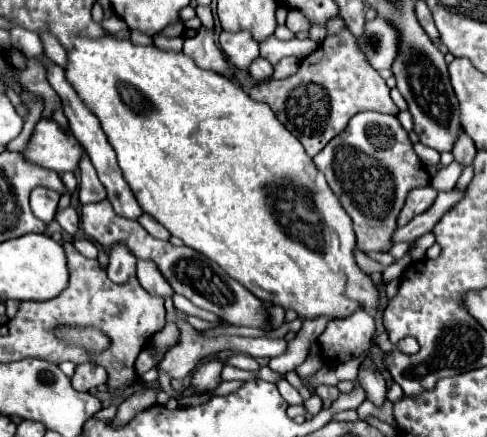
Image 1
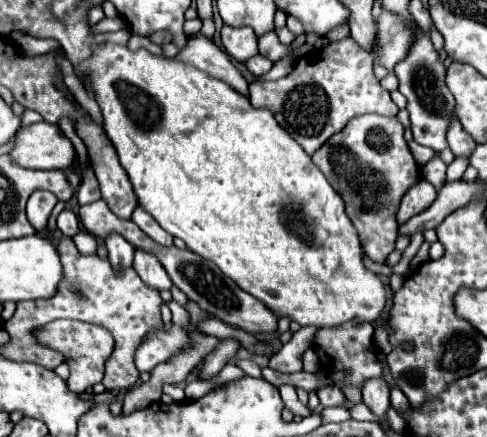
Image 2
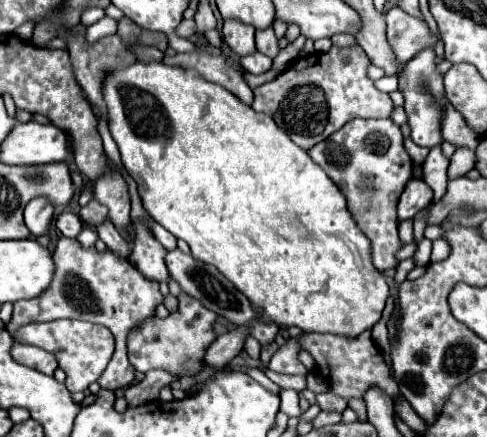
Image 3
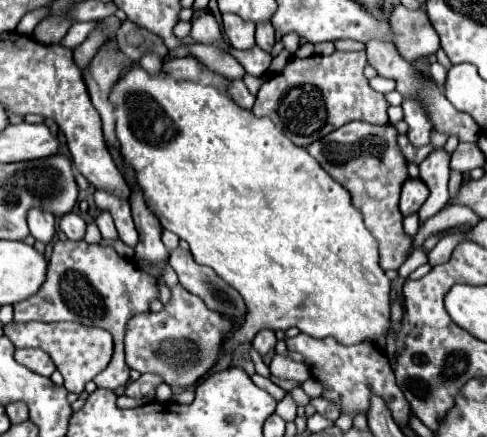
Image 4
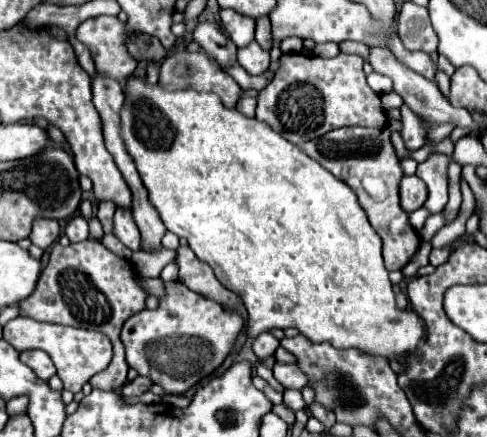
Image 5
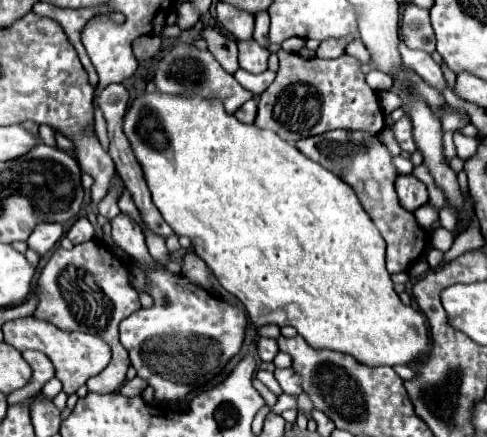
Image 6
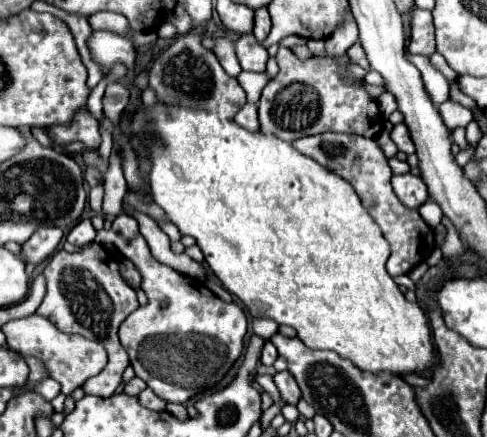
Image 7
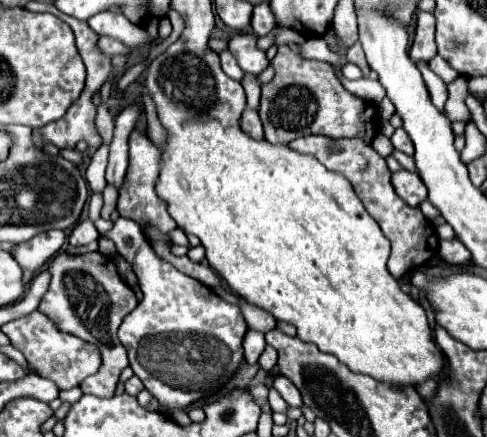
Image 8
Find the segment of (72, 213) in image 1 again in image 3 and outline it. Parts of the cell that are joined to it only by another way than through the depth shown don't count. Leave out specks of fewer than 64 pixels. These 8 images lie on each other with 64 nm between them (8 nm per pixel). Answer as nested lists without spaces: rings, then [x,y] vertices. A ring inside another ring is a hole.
[[[62,212],[56,216],[56,228],[62,232],[62,236],[76,238],[82,230],[82,220],[72,212]]]

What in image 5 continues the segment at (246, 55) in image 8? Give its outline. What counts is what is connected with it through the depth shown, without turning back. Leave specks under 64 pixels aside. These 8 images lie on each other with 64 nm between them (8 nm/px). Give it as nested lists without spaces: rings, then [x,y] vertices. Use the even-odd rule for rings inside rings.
[[[256,42],[244,46],[244,48],[238,48],[236,52],[236,60],[240,66],[244,66],[244,70],[252,76],[256,74],[262,74],[268,70],[268,64],[270,64],[270,54],[266,50],[262,50]]]

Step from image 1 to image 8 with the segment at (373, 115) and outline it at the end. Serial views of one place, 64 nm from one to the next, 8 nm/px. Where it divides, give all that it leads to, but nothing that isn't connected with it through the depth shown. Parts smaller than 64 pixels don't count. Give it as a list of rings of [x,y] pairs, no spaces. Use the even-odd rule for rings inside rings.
[[[302,136],[288,144],[292,150],[300,154],[312,154],[320,164],[328,170],[342,174],[354,186],[354,192],[362,200],[368,214],[378,222],[384,236],[392,244],[392,254],[388,258],[388,272],[398,280],[404,274],[412,272],[414,268],[422,266],[422,260],[428,262],[436,256],[438,250],[438,236],[430,222],[422,220],[420,208],[410,208],[400,200],[390,184],[390,170],[386,160],[362,138],[330,138],[330,136]],[[424,224],[424,226],[422,226]]]

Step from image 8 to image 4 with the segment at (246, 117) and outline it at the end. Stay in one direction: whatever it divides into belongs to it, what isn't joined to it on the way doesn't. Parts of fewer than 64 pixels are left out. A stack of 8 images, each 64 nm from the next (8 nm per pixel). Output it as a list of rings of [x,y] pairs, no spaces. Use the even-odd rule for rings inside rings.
[[[230,80],[230,86],[228,86],[228,94],[232,96],[232,100],[236,104],[240,104],[242,108],[252,108],[254,104],[254,96],[248,92],[248,88],[244,86],[242,80]]]

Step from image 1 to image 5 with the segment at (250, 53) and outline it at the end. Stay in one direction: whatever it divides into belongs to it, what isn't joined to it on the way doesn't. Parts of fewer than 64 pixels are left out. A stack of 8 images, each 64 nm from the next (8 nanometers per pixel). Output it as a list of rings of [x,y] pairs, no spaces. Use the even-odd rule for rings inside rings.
[[[220,10],[222,26],[230,34],[230,40],[242,48],[254,40],[254,20],[248,16],[240,16],[238,12],[232,10]]]

